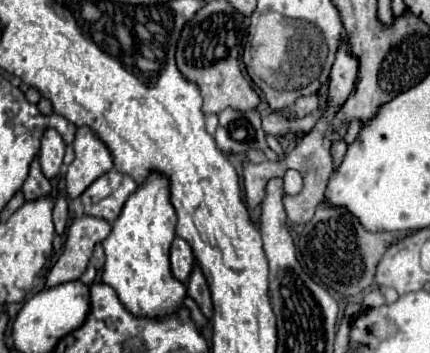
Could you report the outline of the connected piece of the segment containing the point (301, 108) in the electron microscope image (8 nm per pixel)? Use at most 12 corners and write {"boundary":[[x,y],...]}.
{"boundary":[[316,95],[302,97],[294,105],[299,118],[318,109]]}

